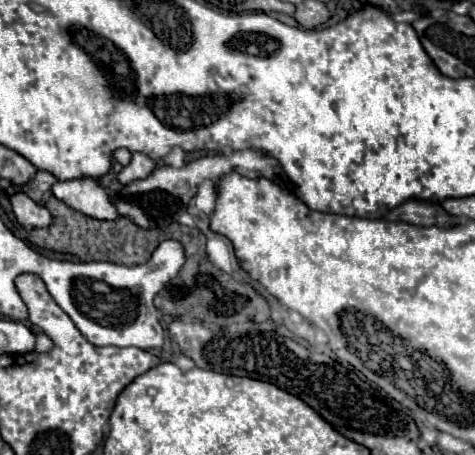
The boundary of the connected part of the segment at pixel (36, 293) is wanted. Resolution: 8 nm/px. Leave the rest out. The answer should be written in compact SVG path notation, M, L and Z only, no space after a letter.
M30 274L18 276L16 288L22 294L22 298L26 300L26 306L30 308L30 314L66 316L66 312L62 312L62 308L58 308L58 304L54 304L54 300L46 292L46 288L44 288L42 280L38 280L38 276L30 276Z

